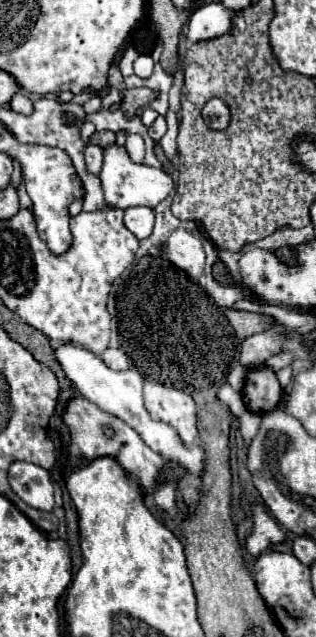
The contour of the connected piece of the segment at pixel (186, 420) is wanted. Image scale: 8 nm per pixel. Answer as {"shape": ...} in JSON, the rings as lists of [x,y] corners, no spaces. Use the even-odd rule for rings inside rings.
{"shape":[[[145,382],[145,404],[155,420],[163,420],[177,428],[181,440],[188,448],[199,442],[195,402],[187,392],[167,388],[157,382]]]}

